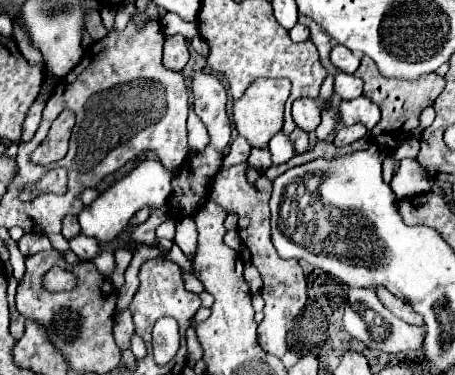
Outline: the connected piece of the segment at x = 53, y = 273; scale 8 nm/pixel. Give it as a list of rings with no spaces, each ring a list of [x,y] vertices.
[[[58,266],[50,268],[44,276],[42,276],[42,288],[48,292],[62,292],[62,290],[74,290],[78,286],[76,274],[70,270],[62,270]]]

